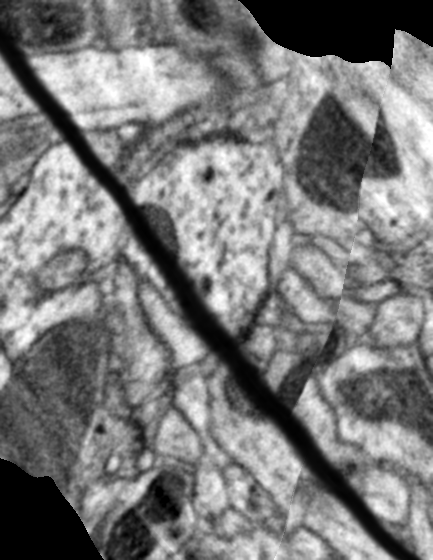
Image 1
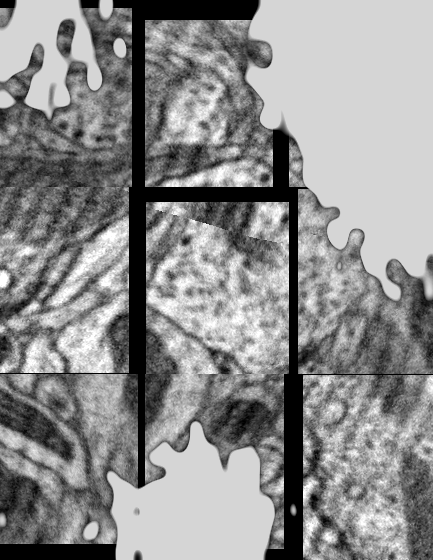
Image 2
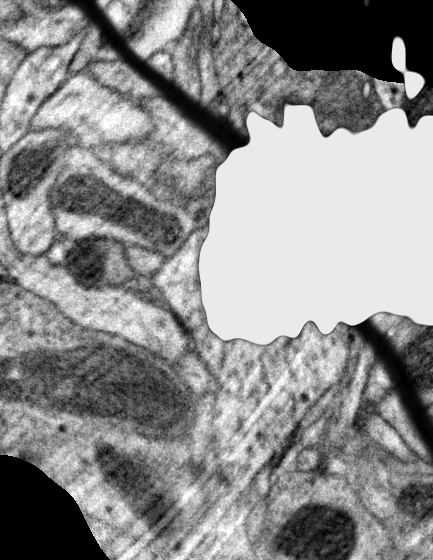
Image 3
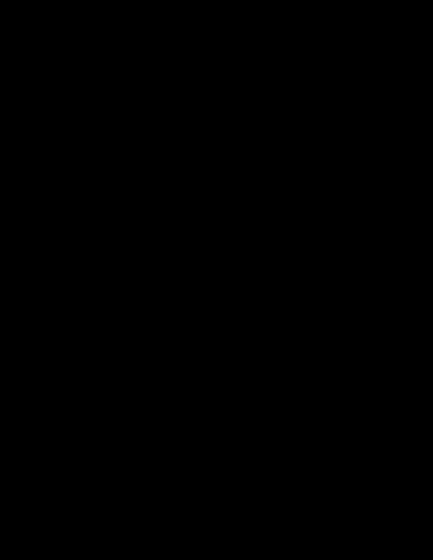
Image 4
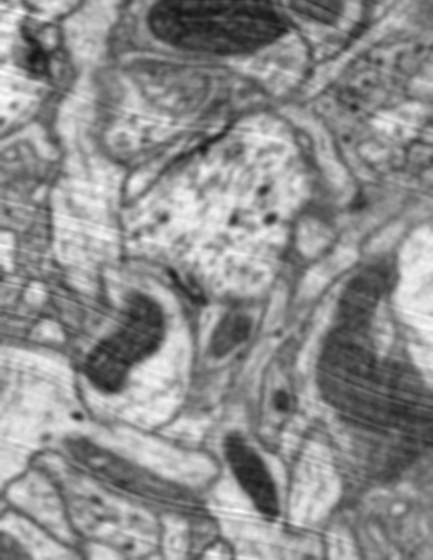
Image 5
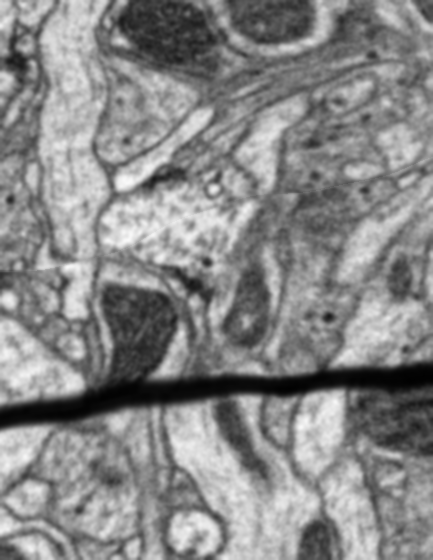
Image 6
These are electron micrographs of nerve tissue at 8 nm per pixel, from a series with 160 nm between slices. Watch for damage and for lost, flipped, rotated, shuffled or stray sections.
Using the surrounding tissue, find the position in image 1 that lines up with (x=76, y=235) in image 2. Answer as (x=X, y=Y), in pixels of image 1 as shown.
(x=105, y=383)

